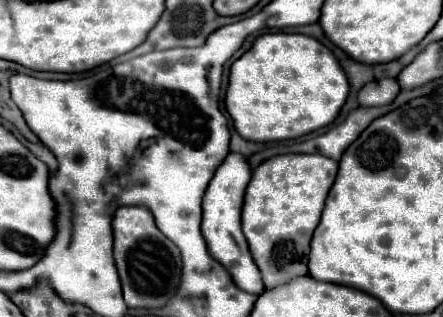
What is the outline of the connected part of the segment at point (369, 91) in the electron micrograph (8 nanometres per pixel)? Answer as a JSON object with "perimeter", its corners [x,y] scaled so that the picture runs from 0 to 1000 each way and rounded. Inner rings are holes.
{"perimeter":[[[867,246],[858,259],[831,259],[808,290],[808,334],[835,341],[835,334],[862,334],[880,328],[903,290],[903,271],[889,246]]]}

